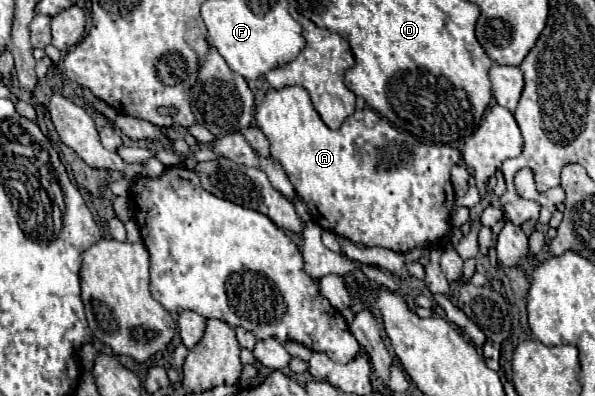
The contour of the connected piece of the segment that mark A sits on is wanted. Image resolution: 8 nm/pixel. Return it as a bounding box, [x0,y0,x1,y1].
[256,86,462,252]

